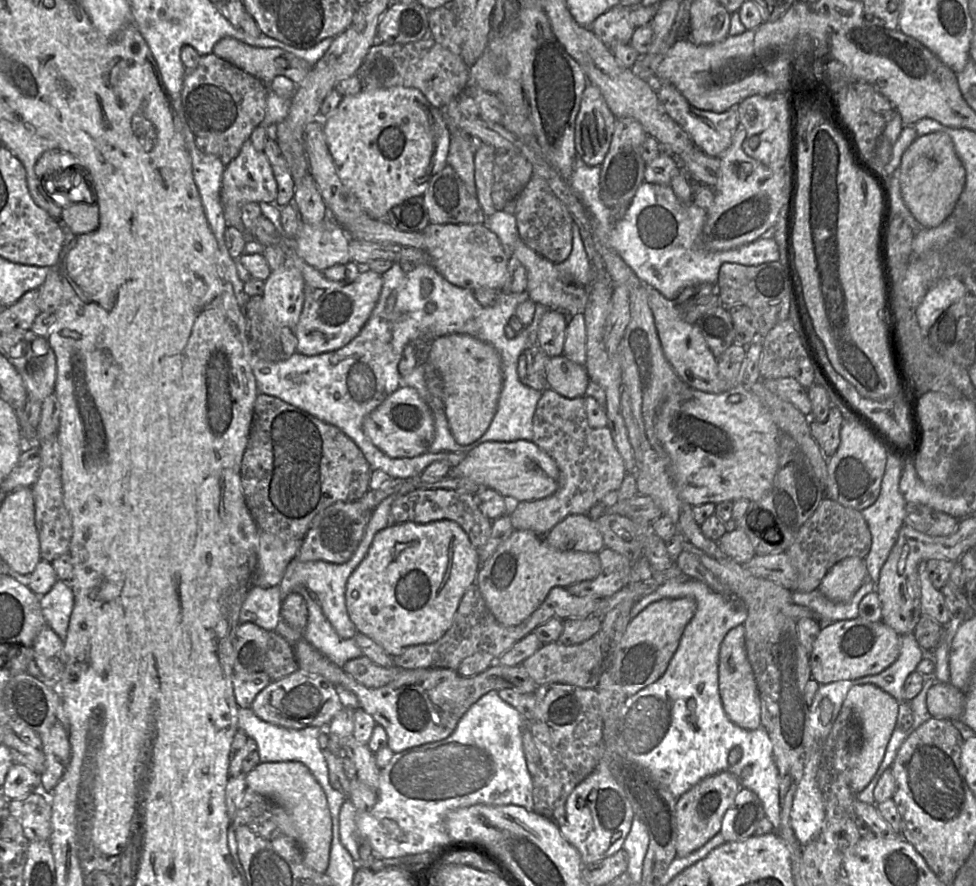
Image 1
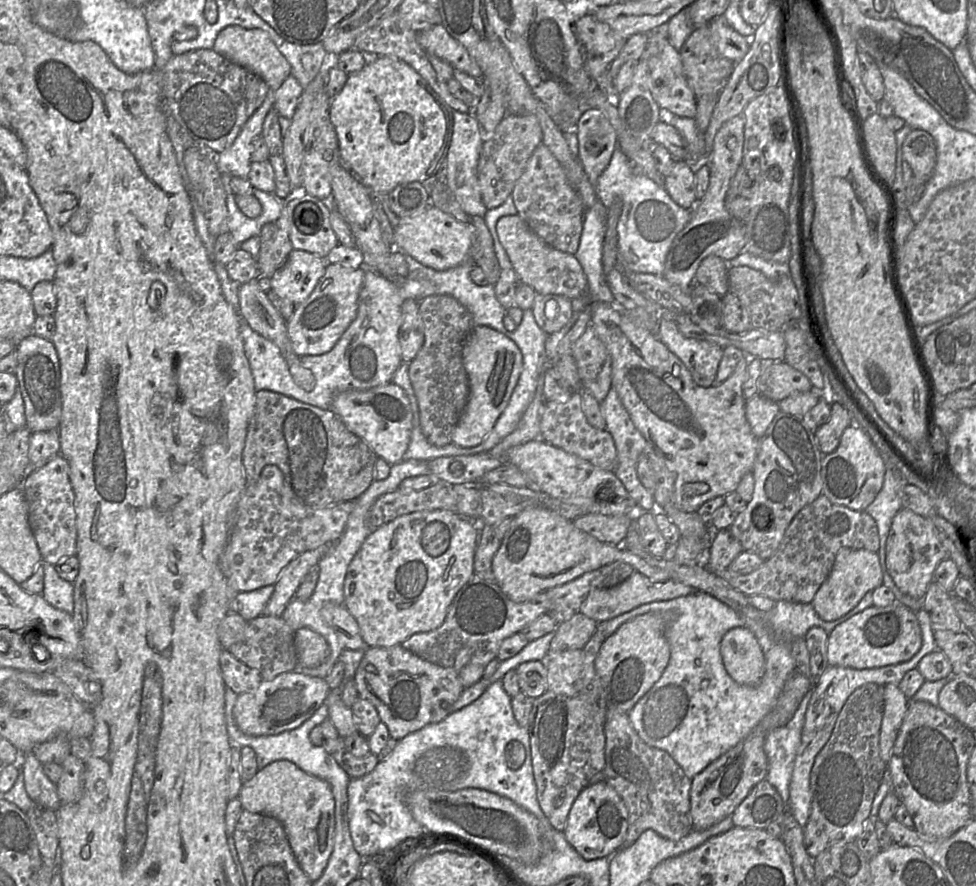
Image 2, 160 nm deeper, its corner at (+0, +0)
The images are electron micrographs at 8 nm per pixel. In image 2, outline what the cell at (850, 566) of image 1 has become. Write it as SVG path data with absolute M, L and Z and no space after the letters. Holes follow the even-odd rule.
M841 548L835 557L829 575L817 590L811 604L822 620L833 621L851 611L867 592L873 591L882 583L883 573L877 552Z

